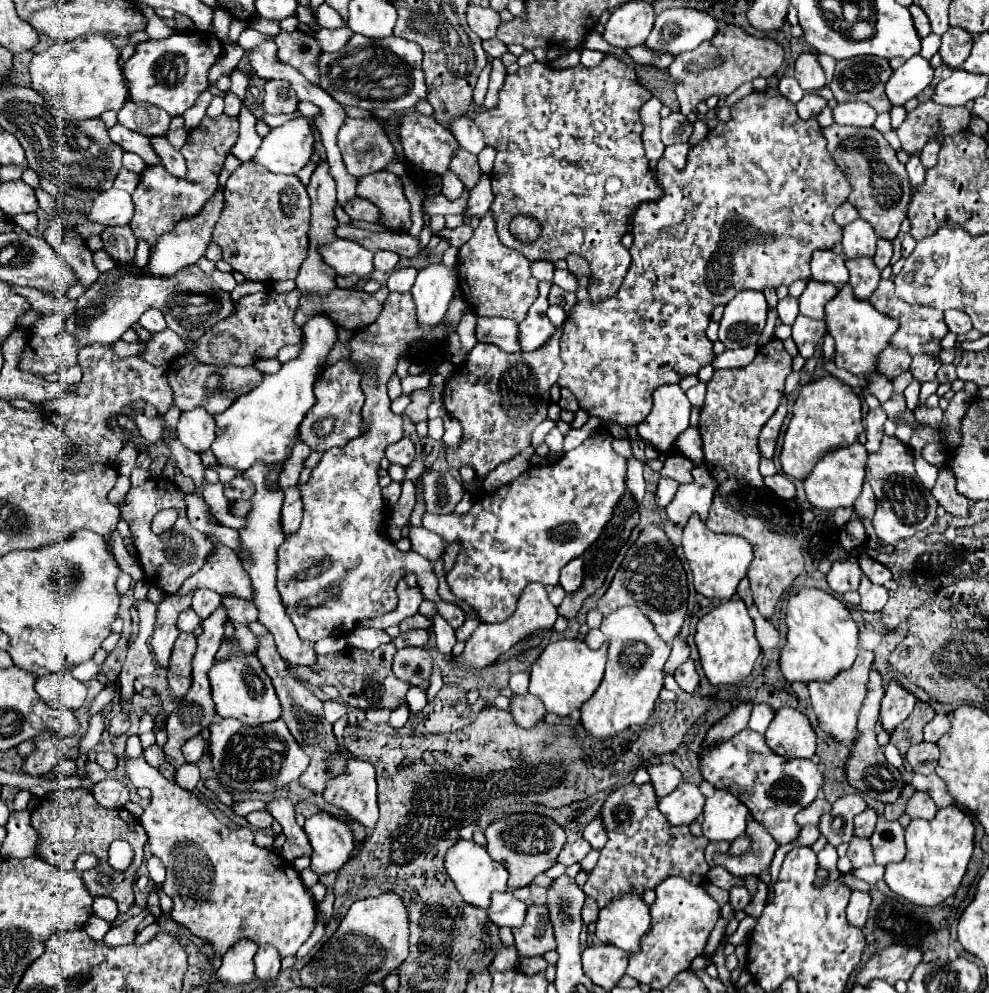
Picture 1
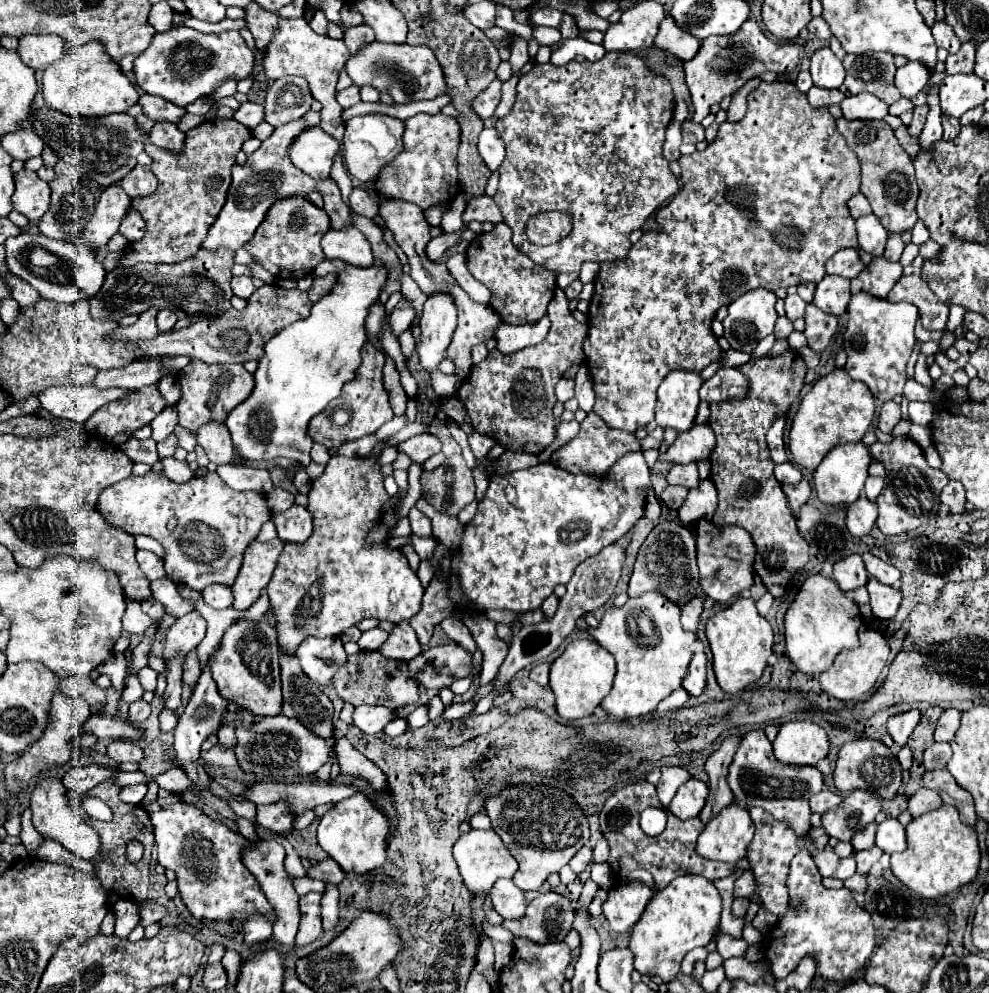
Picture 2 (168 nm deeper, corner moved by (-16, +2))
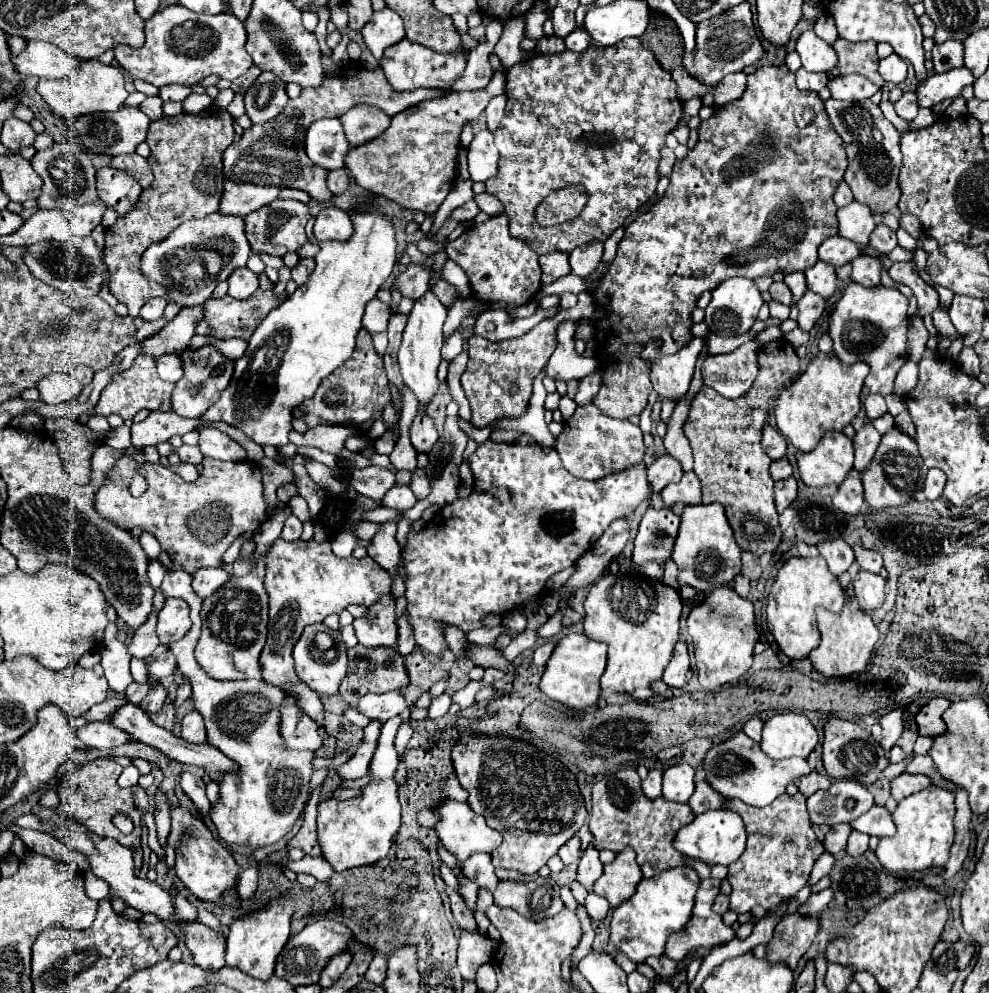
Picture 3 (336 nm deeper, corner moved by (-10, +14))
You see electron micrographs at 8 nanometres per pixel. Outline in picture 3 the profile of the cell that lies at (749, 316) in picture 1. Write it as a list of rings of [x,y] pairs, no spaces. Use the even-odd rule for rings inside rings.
[[[732,277],[712,291],[712,301],[706,307],[704,321],[710,331],[720,337],[738,337],[752,329],[762,305],[764,299],[754,281]]]

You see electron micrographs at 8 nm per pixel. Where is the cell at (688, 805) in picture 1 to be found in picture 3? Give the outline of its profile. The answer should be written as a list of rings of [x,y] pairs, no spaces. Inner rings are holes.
[[[672,765],[664,771],[662,795],[670,801],[688,803],[694,793],[694,769],[690,765]]]

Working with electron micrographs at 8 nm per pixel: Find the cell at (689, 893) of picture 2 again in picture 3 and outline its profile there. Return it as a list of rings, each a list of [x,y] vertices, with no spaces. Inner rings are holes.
[[[674,867],[658,873],[656,877],[642,879],[636,893],[614,909],[610,941],[636,963],[642,963],[652,955],[662,957],[668,937],[672,933],[684,931],[690,921],[690,913],[694,909],[694,893],[698,893],[698,881],[702,879],[692,867]]]

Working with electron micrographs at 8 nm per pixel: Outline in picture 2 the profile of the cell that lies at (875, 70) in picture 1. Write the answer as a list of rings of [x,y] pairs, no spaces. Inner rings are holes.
[[[864,53],[864,55],[846,55],[844,57],[846,79],[844,87],[856,95],[868,91],[888,105],[900,99],[900,91],[894,87],[894,57],[888,53]]]

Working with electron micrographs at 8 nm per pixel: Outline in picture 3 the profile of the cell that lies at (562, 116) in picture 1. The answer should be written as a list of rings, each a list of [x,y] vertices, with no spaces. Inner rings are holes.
[[[632,37],[606,49],[590,45],[582,53],[562,51],[556,55],[534,55],[530,61],[520,61],[506,71],[506,97],[506,113],[500,127],[494,131],[496,147],[500,151],[498,173],[484,185],[488,193],[502,201],[504,213],[510,219],[510,235],[526,239],[534,253],[572,253],[576,247],[594,241],[604,243],[620,225],[624,225],[628,215],[652,199],[660,181],[660,149],[664,137],[682,117],[682,103],[676,95],[676,83],[670,73],[658,65],[654,55],[644,49],[638,39]],[[566,185],[582,185],[588,195],[588,205],[576,219],[558,227],[542,229],[534,219],[536,207],[552,191]]]

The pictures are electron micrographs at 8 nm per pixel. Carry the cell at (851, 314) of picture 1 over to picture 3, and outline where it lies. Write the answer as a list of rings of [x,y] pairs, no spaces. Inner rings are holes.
[[[850,283],[842,295],[842,299],[836,303],[836,309],[830,315],[830,337],[834,341],[834,351],[838,355],[838,359],[844,365],[854,365],[858,361],[864,361],[870,365],[870,375],[866,377],[864,385],[868,393],[880,393],[880,395],[888,395],[894,389],[894,377],[900,371],[900,367],[906,363],[908,355],[906,355],[906,333],[908,333],[908,299],[898,291],[898,289],[890,289],[884,285],[878,287],[862,287],[858,283]]]

